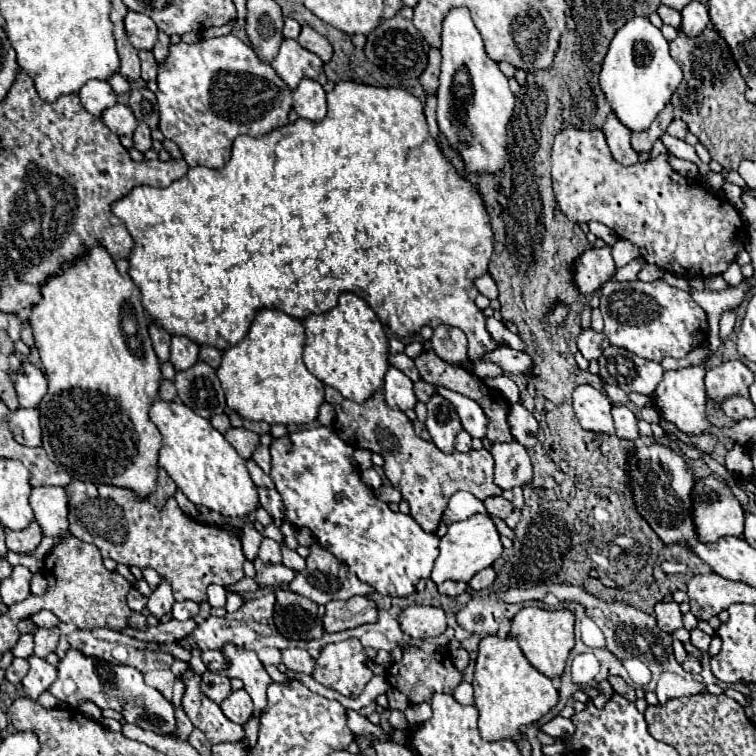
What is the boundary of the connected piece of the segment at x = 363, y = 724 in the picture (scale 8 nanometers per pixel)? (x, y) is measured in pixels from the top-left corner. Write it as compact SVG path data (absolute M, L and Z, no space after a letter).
M349 711L347 715L347 725L351 727L351 731L355 735L361 735L361 733L373 733L373 737L381 737L381 741L391 741L391 737L385 737L385 731L381 725L373 725L367 717L361 717L359 713L355 711Z

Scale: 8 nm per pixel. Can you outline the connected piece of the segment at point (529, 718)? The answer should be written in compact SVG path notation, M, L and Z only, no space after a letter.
M487 635L479 643L473 689L475 707L479 711L479 733L485 741L517 739L521 725L539 721L559 701L553 681L527 661L513 637L501 639L497 635Z

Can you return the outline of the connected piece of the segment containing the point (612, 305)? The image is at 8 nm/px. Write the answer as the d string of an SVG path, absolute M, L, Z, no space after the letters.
M665 279L651 283L607 281L601 289L601 313L605 319L603 333L611 345L627 349L639 357L661 361L663 357L683 359L691 349L707 339L707 315L687 291L669 285Z

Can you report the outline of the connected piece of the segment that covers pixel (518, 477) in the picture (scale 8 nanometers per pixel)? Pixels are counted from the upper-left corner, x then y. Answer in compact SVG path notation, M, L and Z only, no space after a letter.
M517 441L493 443L491 455L495 459L495 483L501 489L513 489L531 481L531 461L527 449Z

